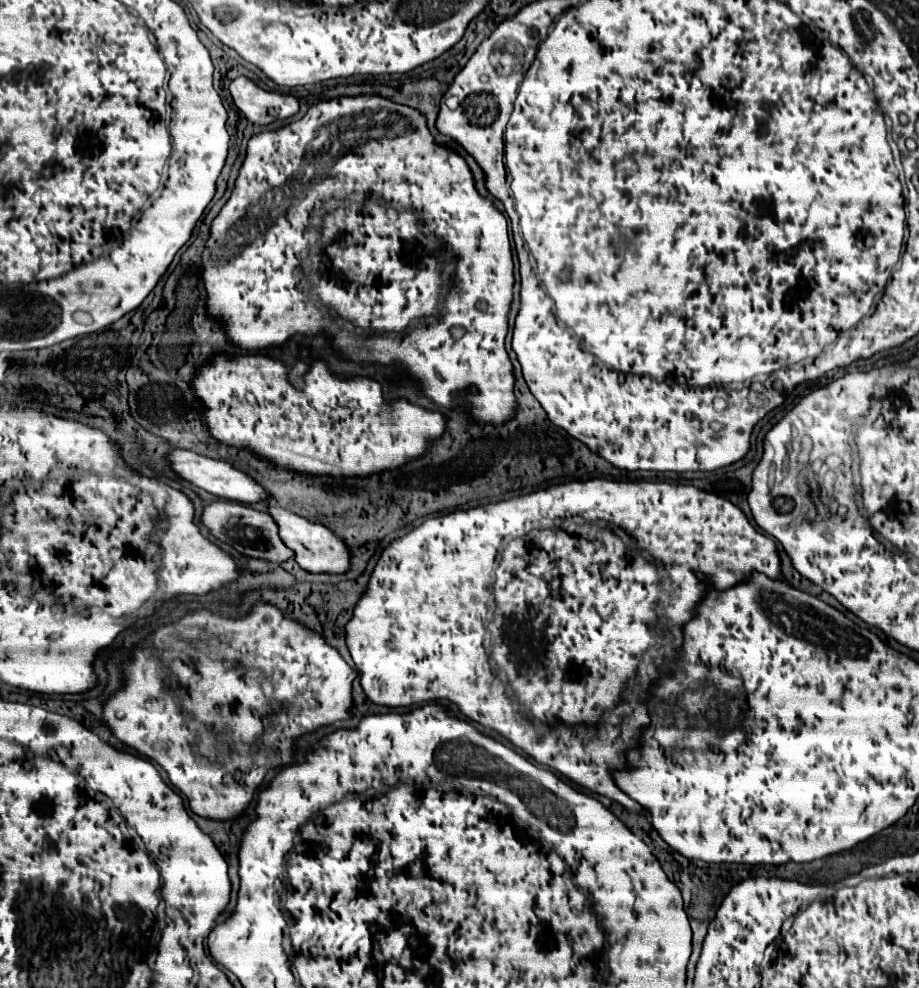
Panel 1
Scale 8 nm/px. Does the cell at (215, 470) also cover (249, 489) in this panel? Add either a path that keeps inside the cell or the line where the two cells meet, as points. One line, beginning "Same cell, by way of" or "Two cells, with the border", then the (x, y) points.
Same cell, by way of (244, 484)

